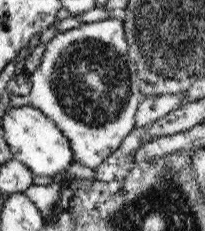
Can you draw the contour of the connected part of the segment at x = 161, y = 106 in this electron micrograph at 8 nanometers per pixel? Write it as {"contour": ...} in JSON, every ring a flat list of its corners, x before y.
{"contour":[[186,90,178,94,168,93,164,96,144,97,135,115,134,127,144,127,152,124,156,119,166,116,172,110,180,107,180,104,184,104,184,101,182,101,184,96,186,96]]}

